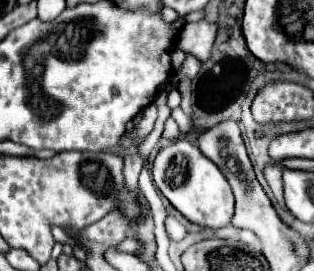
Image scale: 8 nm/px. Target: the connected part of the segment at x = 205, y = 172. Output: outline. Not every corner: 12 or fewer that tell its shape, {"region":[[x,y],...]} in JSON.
{"region":[[196,145],[164,147],[152,177],[200,227],[230,225],[234,195]]}

